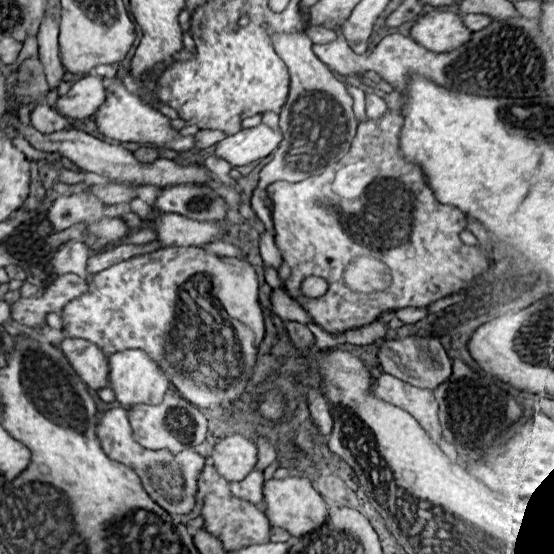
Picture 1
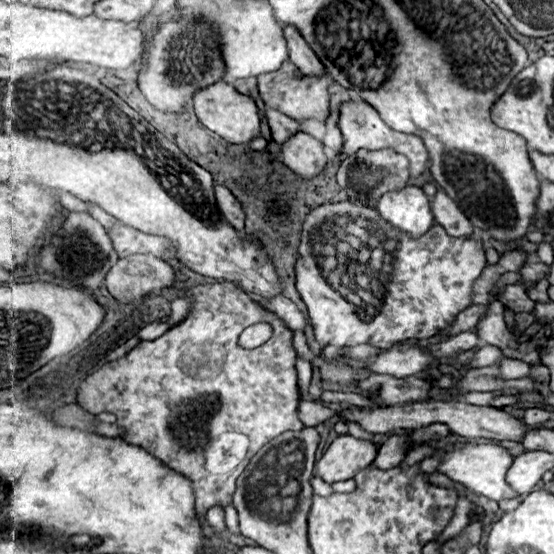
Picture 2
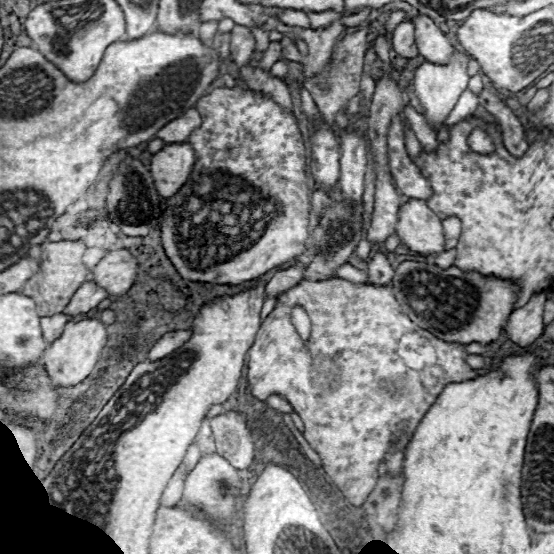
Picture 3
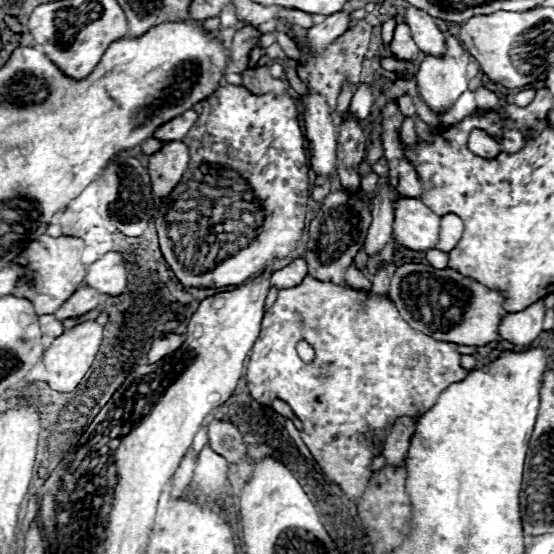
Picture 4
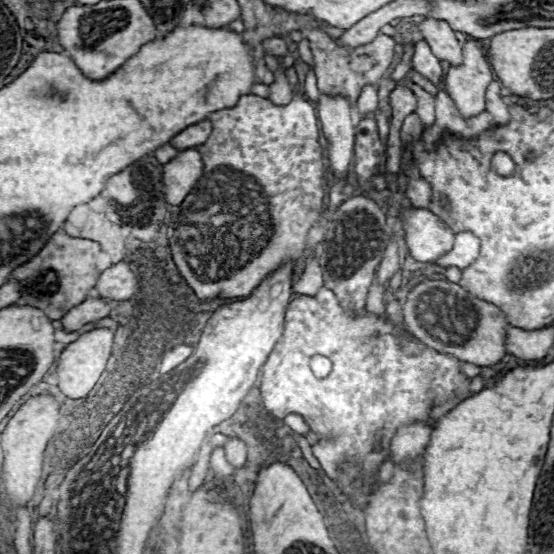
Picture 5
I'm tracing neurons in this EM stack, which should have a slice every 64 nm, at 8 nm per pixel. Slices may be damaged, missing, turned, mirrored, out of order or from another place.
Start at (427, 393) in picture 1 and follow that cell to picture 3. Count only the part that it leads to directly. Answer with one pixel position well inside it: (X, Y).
(205, 440)

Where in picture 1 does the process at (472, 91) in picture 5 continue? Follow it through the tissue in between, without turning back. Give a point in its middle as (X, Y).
(122, 116)

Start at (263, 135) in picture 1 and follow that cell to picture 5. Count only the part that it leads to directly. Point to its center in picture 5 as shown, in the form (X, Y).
(427, 237)

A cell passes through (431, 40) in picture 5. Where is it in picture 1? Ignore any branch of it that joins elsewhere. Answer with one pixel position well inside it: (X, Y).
(89, 94)

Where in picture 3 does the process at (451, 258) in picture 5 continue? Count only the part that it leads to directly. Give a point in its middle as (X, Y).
(452, 226)

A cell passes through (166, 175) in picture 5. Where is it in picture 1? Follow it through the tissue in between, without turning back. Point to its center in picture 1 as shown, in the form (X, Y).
(138, 378)

